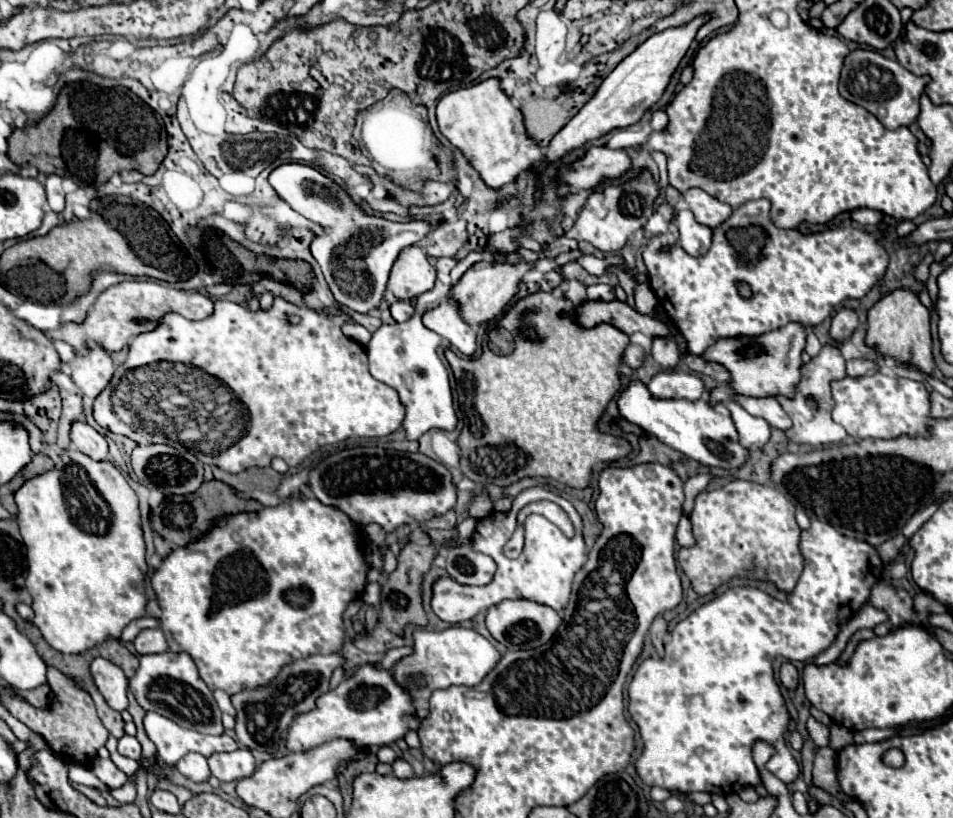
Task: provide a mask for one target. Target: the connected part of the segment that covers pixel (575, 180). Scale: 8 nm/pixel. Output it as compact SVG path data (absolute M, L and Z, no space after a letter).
M590 147L586 157L562 167L562 181L572 189L592 189L606 179L618 179L632 169L632 159L624 149Z

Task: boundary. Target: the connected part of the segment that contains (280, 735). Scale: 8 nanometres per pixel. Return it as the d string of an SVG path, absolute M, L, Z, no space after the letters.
M330 653L330 655L314 655L302 661L294 661L282 669L282 673L266 685L266 689L254 689L254 691L242 691L232 697L234 709L236 709L236 735L238 745L246 747L250 751L262 751L276 755L278 749L284 743L284 735L288 725L294 721L296 715L306 713L316 707L316 699L328 691L330 677L336 667L344 667L346 659L342 653Z

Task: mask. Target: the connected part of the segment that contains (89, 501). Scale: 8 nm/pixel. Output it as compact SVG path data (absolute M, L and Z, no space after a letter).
M70 449L66 453L62 453L60 457L60 465L56 465L54 469L36 475L32 479L28 479L18 491L16 491L16 505L18 505L18 525L20 525L20 533L22 533L22 541L26 545L26 559L28 559L28 575L26 575L26 587L28 593L32 595L34 603L34 619L32 623L42 631L46 643L50 647L54 647L60 653L84 653L100 643L104 643L106 639L120 639L122 629L138 617L144 617L144 609L146 609L146 593L144 593L144 573L146 573L146 545L144 545L144 537L142 537L142 529L140 529L140 507L138 507L138 497L132 491L132 487L126 483L124 475L108 461L92 461L90 457L86 457L84 453Z

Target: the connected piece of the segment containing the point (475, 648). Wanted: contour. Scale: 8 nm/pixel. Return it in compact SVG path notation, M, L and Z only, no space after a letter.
M448 627L444 631L414 631L414 655L404 657L394 667L396 681L416 699L428 701L430 693L436 689L446 689L450 685L478 685L500 661L498 649L484 639L480 633L468 627Z

